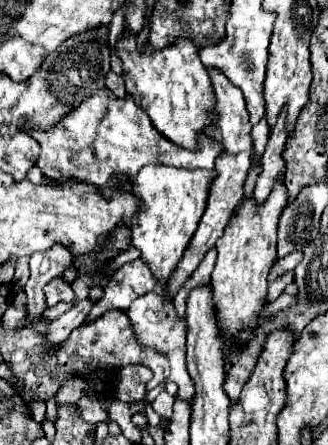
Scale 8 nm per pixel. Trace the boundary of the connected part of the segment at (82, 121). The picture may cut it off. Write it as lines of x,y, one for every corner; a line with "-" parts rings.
99,89
97,93
87,97
51,129
29,129
25,121
21,121
21,129
25,129
25,133
29,133
41,147
37,167
45,177
55,181
87,181
97,187
115,187
117,179
113,179
113,175
123,173
133,179
141,167
151,163
185,169
213,169
213,163
221,153
221,145
213,143
203,133
199,135
197,151
177,147
153,127
149,115
135,105
133,97
127,95
123,99
117,99
109,89

